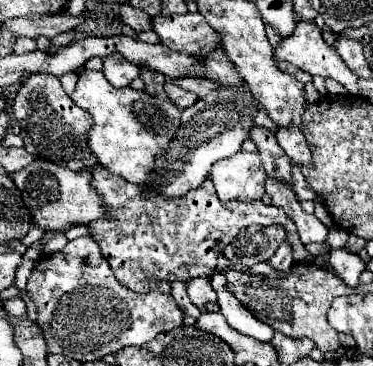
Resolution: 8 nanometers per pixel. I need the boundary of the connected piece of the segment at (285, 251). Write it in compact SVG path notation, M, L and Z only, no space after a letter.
M281 243L279 249L275 251L275 255L273 255L267 263L269 263L273 269L277 269L277 271L287 271L287 269L293 265L293 255L289 253L289 245Z

